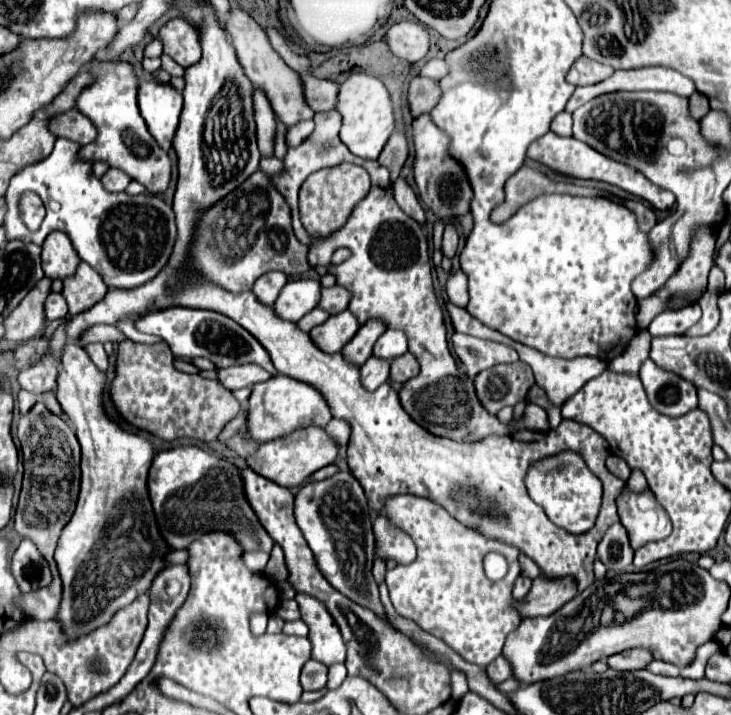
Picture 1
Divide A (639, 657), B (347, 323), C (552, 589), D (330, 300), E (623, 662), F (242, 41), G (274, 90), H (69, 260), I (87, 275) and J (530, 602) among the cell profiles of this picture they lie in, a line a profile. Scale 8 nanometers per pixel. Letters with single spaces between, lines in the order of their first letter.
A E
B
C J
D
F G
H
I

